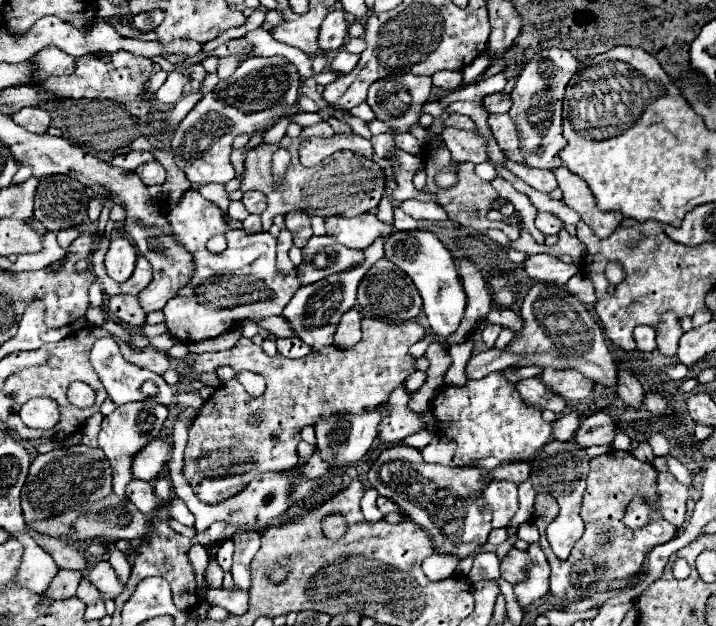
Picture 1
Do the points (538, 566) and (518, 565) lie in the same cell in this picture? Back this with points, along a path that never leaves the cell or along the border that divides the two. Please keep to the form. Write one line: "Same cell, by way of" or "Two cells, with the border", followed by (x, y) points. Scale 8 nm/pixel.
Two cells, with the border (514, 585), (522, 583), (528, 577), (529, 554), (527, 551)

